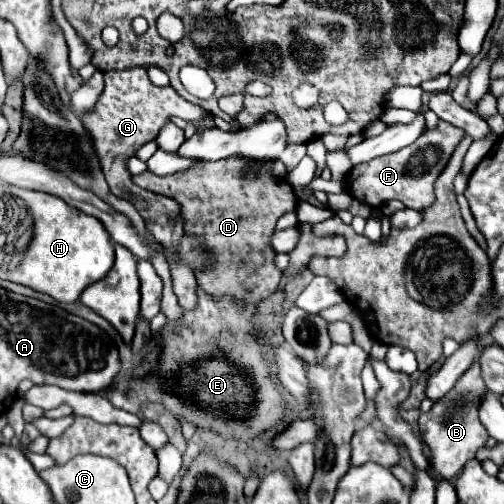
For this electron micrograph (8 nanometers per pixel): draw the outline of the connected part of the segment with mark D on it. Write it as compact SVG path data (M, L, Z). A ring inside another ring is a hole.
M205 162L205 164L189 168L183 174L173 174L165 178L145 172L139 176L133 176L133 182L137 182L137 186L141 188L147 188L147 190L153 190L157 194L165 194L177 200L181 206L181 214L185 218L185 230L191 234L203 234L207 246L215 250L219 266L209 274L197 274L197 284L213 296L237 296L247 304L255 304L275 294L283 278L283 272L275 266L277 252L271 248L271 238L275 232L277 218L289 210L295 210L297 196L289 192L289 184L283 178L273 178L267 172L263 172L261 178L253 182L241 180L241 172L247 166L249 162Z

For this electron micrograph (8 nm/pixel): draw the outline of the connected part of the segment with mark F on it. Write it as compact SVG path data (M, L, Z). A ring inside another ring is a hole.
M439 122L435 130L431 132L425 130L411 146L393 154L377 156L365 164L353 166L347 178L349 194L355 196L359 202L369 204L371 208L381 208L389 200L399 200L407 208L425 210L425 206L433 206L435 202L433 184L437 180L437 174L445 170L449 158L453 156L453 150L461 144L461 138L465 138L463 130L449 126L447 122Z

